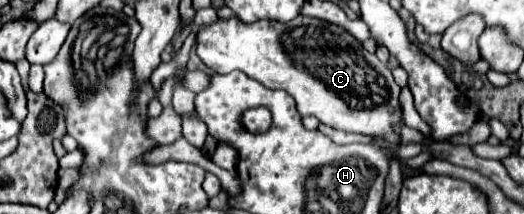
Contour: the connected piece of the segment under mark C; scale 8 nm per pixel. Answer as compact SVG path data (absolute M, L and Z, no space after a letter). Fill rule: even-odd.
M239 19L217 21L213 25L199 29L197 55L215 73L231 73L233 69L239 69L267 89L287 91L295 99L297 111L301 115L315 115L323 125L349 133L371 135L387 143L401 145L401 135L395 133L393 129L395 123L403 123L403 111L399 103L401 87L393 81L393 75L387 69L387 65L381 63L375 53L363 49L363 45L347 29L321 19L309 19L309 21L315 21L315 27L305 25L305 19L303 19L303 27L287 27L265 19L251 25L245 25Z

